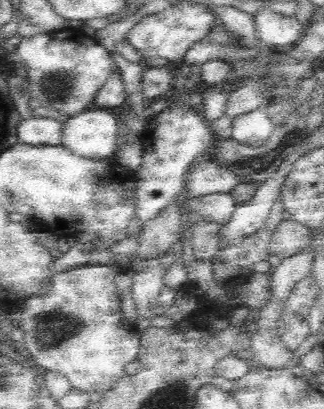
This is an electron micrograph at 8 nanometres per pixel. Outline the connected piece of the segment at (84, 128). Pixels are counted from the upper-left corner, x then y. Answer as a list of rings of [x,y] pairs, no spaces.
[[[89,108],[75,116],[63,118],[61,146],[87,160],[105,160],[117,152],[117,120],[107,110]]]

